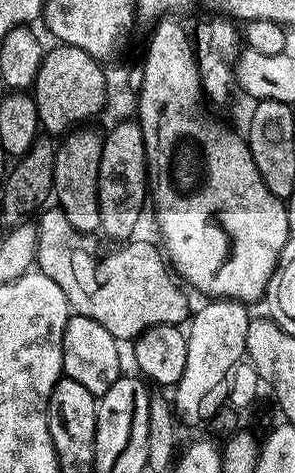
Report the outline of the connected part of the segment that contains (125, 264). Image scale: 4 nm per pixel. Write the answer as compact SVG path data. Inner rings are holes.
M59 207L45 209L41 210L42 218L38 221L36 231L38 246L36 269L37 272L48 275L48 279L52 279L52 283L56 283L60 291L64 291L71 310L77 316L96 319L96 323L100 323L100 327L104 327L104 331L108 331L108 335L112 335L120 343L133 342L135 337L157 325L182 327L191 320L192 308L190 309L190 301L186 298L187 290L176 280L163 250L155 242L154 246L150 241L134 239L123 244L119 248L122 249L119 253L106 253L103 257L93 257L82 246L83 234L68 223L64 211Z

